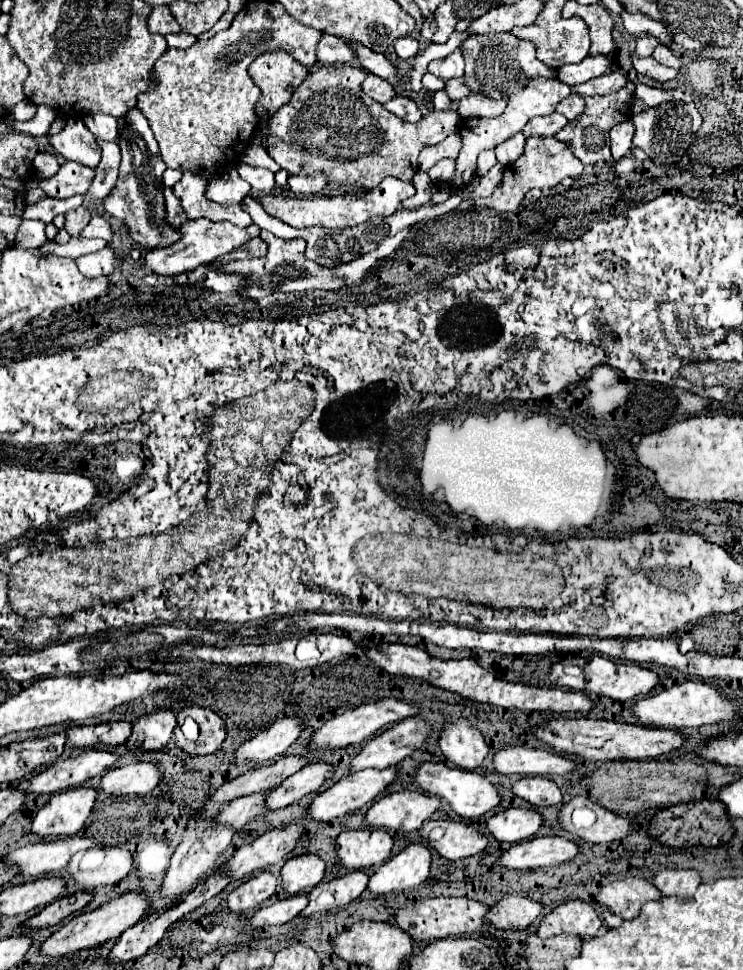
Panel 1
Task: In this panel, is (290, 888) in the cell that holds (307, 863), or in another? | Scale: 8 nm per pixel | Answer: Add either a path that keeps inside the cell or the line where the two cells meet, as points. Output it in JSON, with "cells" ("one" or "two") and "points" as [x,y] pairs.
{"cells":"one","points":[[300,876]]}

